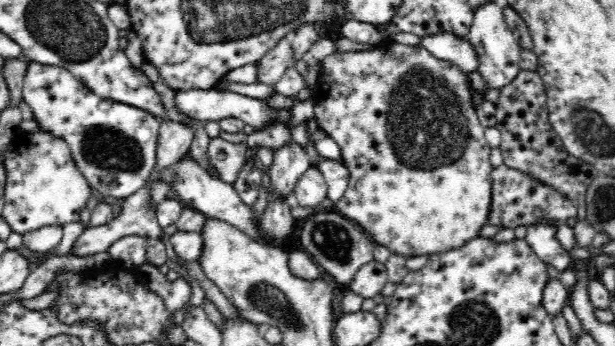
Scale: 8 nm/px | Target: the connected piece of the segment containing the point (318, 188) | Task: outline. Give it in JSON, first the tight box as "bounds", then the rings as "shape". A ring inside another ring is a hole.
{"bounds":[292,165,330,206],"shape":[[[316,165],[309,166],[295,184],[292,201],[299,206],[317,206],[330,196],[330,188]]]}

